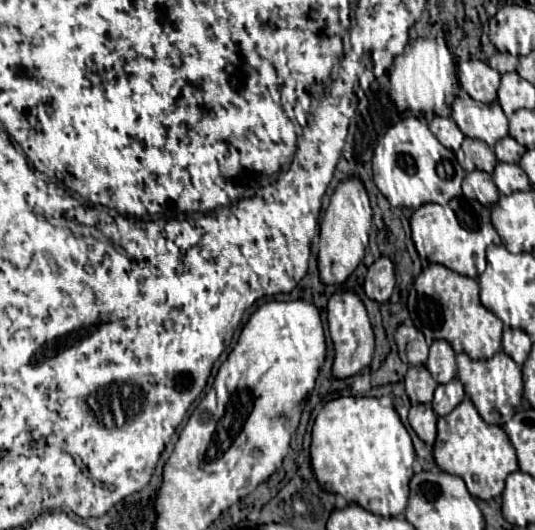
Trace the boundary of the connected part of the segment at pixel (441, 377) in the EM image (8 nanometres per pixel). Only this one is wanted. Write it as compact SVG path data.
M435 341L429 349L429 359L427 359L425 367L431 371L431 375L437 383L441 383L441 385L449 383L457 373L455 353L453 353L451 345L447 341Z

